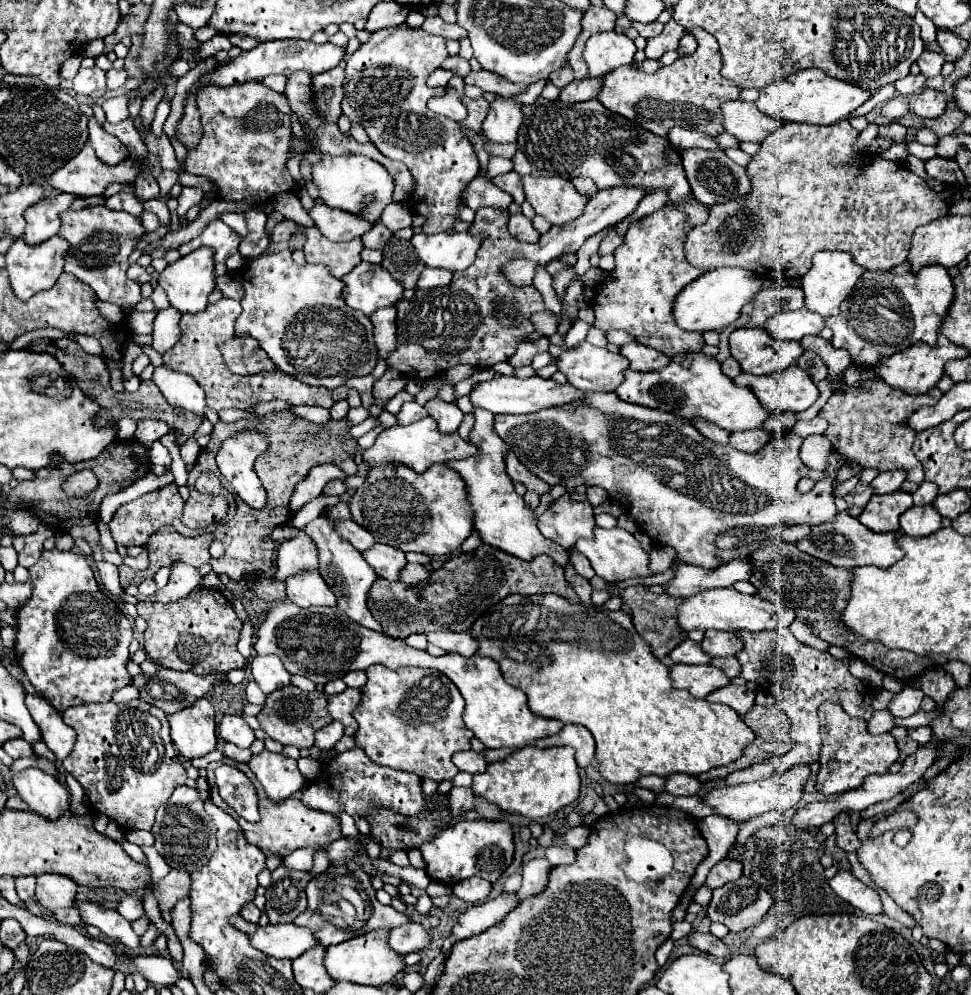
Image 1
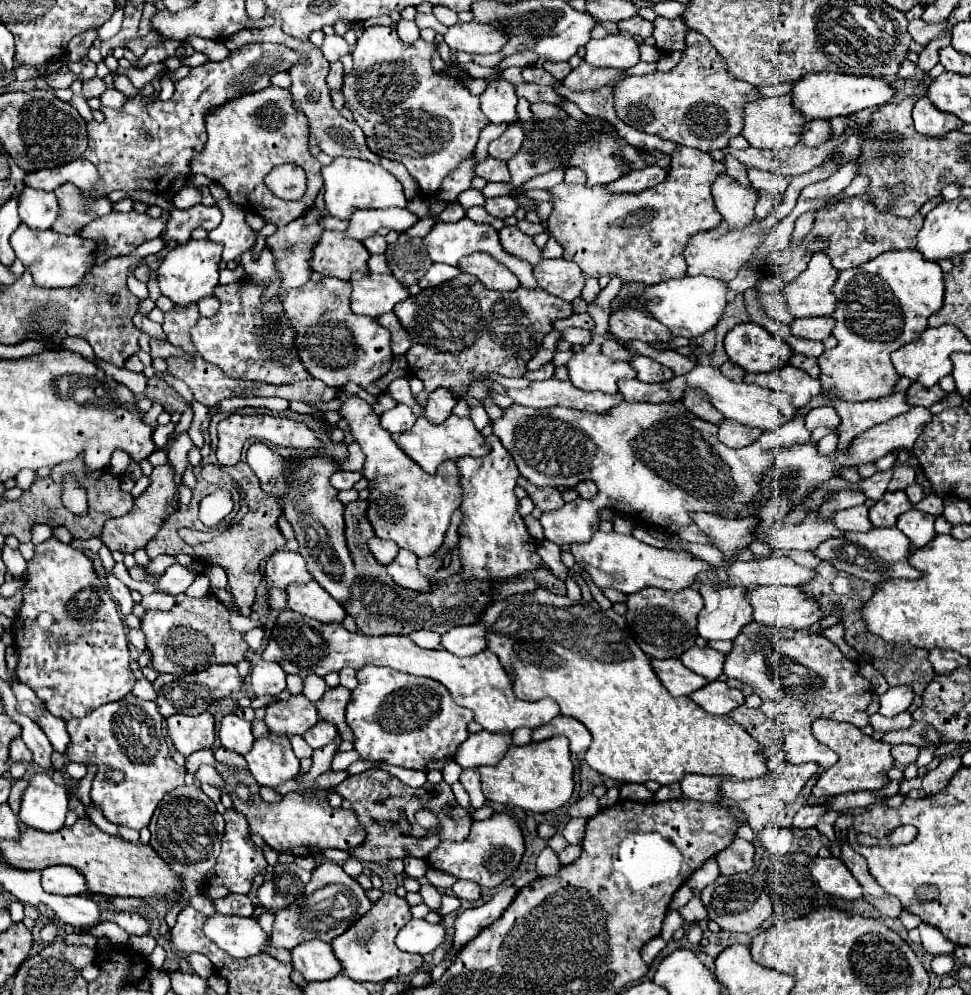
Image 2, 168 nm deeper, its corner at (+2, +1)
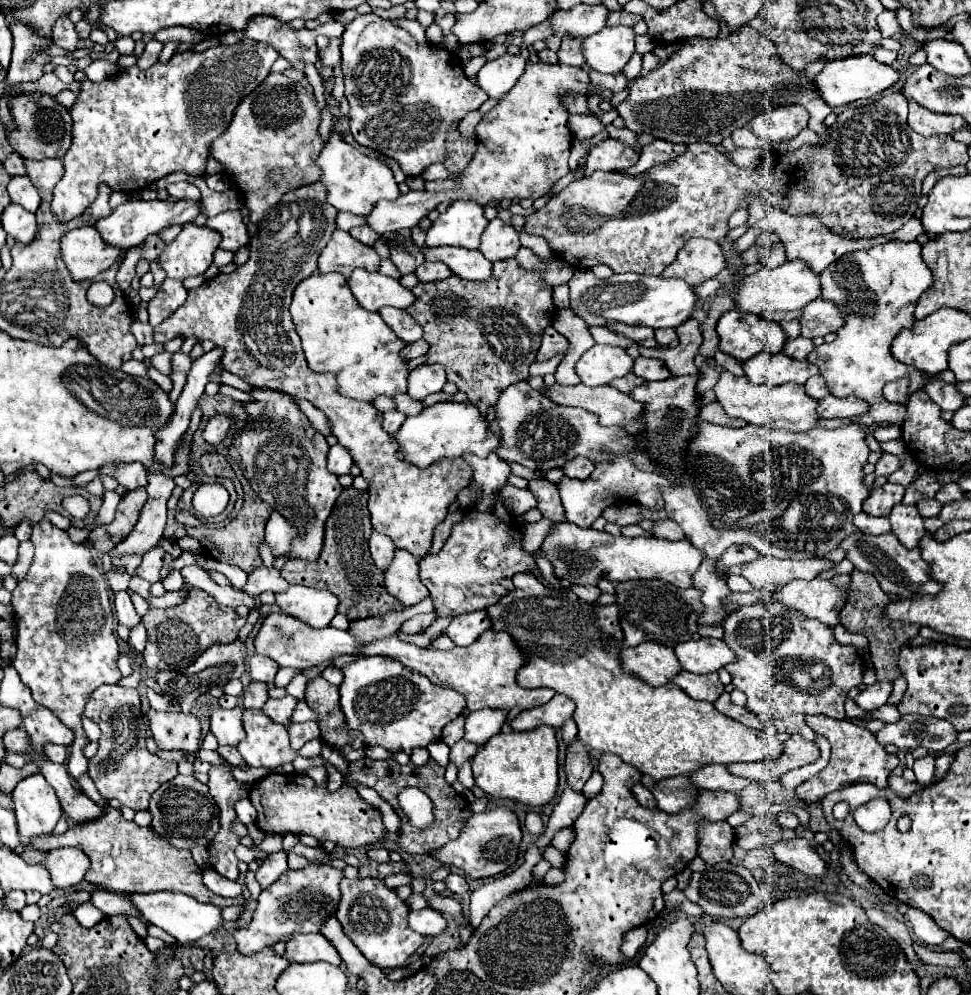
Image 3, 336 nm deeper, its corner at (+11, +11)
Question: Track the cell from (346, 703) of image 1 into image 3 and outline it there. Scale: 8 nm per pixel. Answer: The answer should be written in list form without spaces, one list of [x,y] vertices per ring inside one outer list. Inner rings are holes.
[[[321,676],[311,680],[307,684],[305,702],[309,708],[319,712],[319,728],[321,738],[325,744],[333,748],[341,748],[345,744],[349,746],[361,746],[361,734],[351,730],[345,724],[345,716],[339,708],[339,688],[323,680]]]

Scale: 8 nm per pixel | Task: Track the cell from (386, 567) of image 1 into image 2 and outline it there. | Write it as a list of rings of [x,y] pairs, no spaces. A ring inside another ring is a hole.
[[[400,550],[398,558],[390,566],[386,566],[386,570],[394,578],[394,582],[402,588],[410,588],[416,592],[432,592],[432,584],[426,576],[418,572],[416,560],[418,558],[408,550]]]

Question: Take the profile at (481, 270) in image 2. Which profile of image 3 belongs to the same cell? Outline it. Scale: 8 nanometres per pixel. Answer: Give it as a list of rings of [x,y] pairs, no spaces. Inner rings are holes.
[[[441,246],[441,248],[423,248],[425,260],[445,262],[451,272],[465,280],[487,280],[493,274],[493,262],[487,260],[479,250],[467,250],[457,246]]]

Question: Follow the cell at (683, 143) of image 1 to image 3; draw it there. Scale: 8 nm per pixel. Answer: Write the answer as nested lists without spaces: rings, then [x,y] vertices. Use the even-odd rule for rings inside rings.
[[[751,194],[749,200],[749,224],[751,226],[761,226],[765,232],[775,232],[779,234],[783,246],[785,246],[785,252],[787,252],[787,258],[789,260],[795,260],[795,258],[801,258],[805,260],[813,272],[823,272],[831,262],[835,262],[837,258],[841,258],[845,252],[855,252],[855,250],[861,250],[861,248],[871,248],[875,244],[883,244],[892,239],[898,239],[904,242],[915,241],[916,238],[924,233],[923,226],[920,219],[913,217],[907,222],[901,229],[889,235],[875,236],[875,238],[869,238],[869,240],[853,240],[849,238],[849,244],[843,236],[837,236],[833,234],[829,228],[825,228],[825,224],[821,224],[819,216],[817,214],[805,214],[805,216],[789,216],[787,212],[781,212],[781,210],[775,210],[773,206],[767,206],[761,196],[755,196]]]

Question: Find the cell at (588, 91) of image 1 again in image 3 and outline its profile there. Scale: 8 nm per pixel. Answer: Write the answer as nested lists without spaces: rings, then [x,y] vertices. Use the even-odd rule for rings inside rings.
[[[565,38],[561,42],[561,48],[557,54],[559,54],[559,62],[565,66],[583,66],[585,64],[579,38]]]

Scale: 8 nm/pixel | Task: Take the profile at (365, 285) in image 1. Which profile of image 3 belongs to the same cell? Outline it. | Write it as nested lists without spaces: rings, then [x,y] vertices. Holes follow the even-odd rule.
[[[355,268],[353,274],[347,280],[355,300],[365,308],[377,312],[383,306],[395,306],[395,308],[407,308],[413,304],[415,296],[411,290],[399,284],[399,280],[391,276],[383,276],[379,272],[367,272],[361,268]]]

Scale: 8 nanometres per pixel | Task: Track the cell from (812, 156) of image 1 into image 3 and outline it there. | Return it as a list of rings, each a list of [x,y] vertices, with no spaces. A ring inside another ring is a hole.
[[[693,238],[679,250],[675,262],[665,268],[663,276],[679,276],[691,286],[697,286],[717,276],[725,266],[727,264],[719,242],[707,238]]]

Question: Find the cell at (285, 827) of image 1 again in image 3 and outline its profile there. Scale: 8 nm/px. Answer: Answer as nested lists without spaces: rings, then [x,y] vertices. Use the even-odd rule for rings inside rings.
[[[269,774],[255,782],[249,792],[249,800],[257,808],[257,826],[265,834],[309,834],[317,840],[333,840],[345,848],[357,848],[375,844],[385,836],[385,826],[377,808],[367,804],[355,788],[343,784],[337,792],[315,786],[309,776],[303,774]]]

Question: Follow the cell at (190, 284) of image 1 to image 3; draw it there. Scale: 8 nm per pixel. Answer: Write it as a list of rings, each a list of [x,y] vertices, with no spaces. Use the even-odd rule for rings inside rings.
[[[183,224],[179,236],[165,244],[157,262],[167,272],[167,278],[185,280],[203,276],[213,262],[213,252],[221,242],[221,234],[195,224]]]

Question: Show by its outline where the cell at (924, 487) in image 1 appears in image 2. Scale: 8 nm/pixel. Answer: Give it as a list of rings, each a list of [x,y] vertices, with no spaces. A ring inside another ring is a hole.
[[[926,496],[920,504],[916,504],[916,508],[922,512],[928,512],[932,516],[940,516],[944,510],[944,504],[942,504],[940,496]]]

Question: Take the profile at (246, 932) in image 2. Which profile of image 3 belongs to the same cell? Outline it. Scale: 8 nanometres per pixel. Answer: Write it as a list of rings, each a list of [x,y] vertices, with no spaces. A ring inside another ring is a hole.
[[[153,892],[153,894],[131,894],[133,904],[141,910],[143,918],[165,932],[169,932],[173,938],[177,938],[181,944],[193,944],[203,936],[219,936],[223,934],[223,916],[221,908],[215,908],[215,904],[201,904],[191,896],[175,894],[175,892]]]

